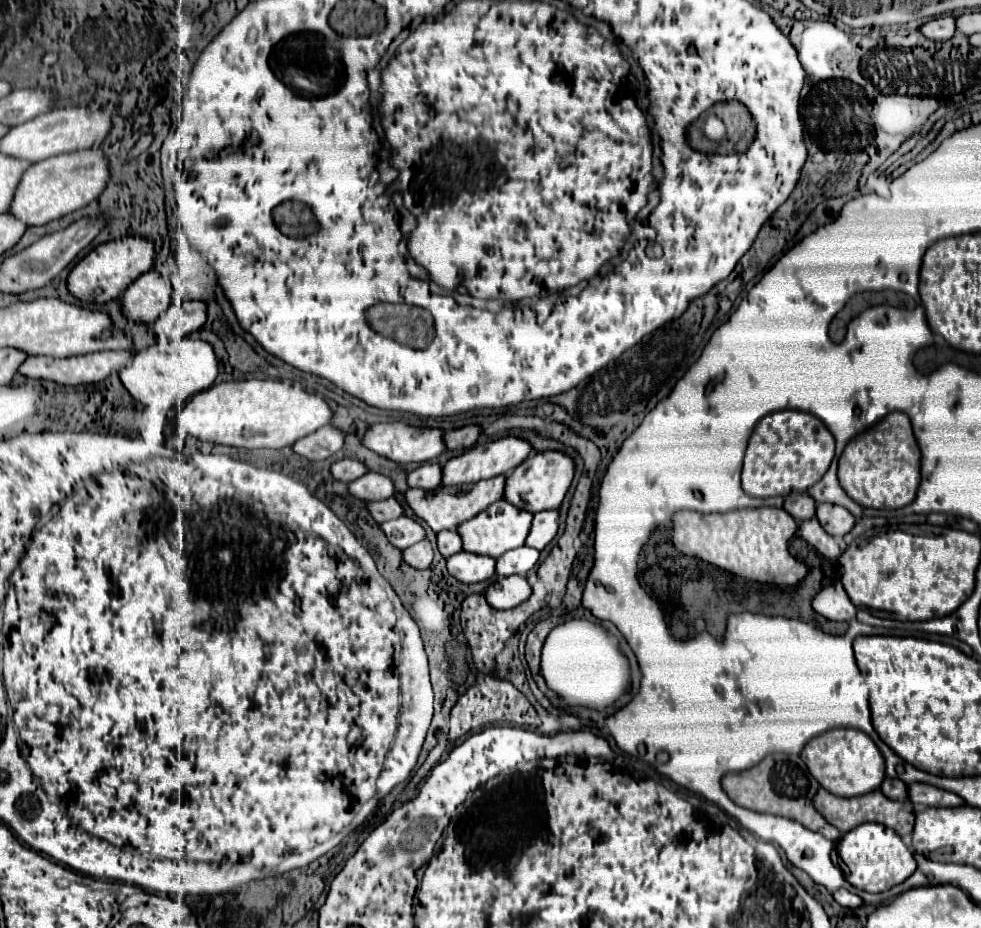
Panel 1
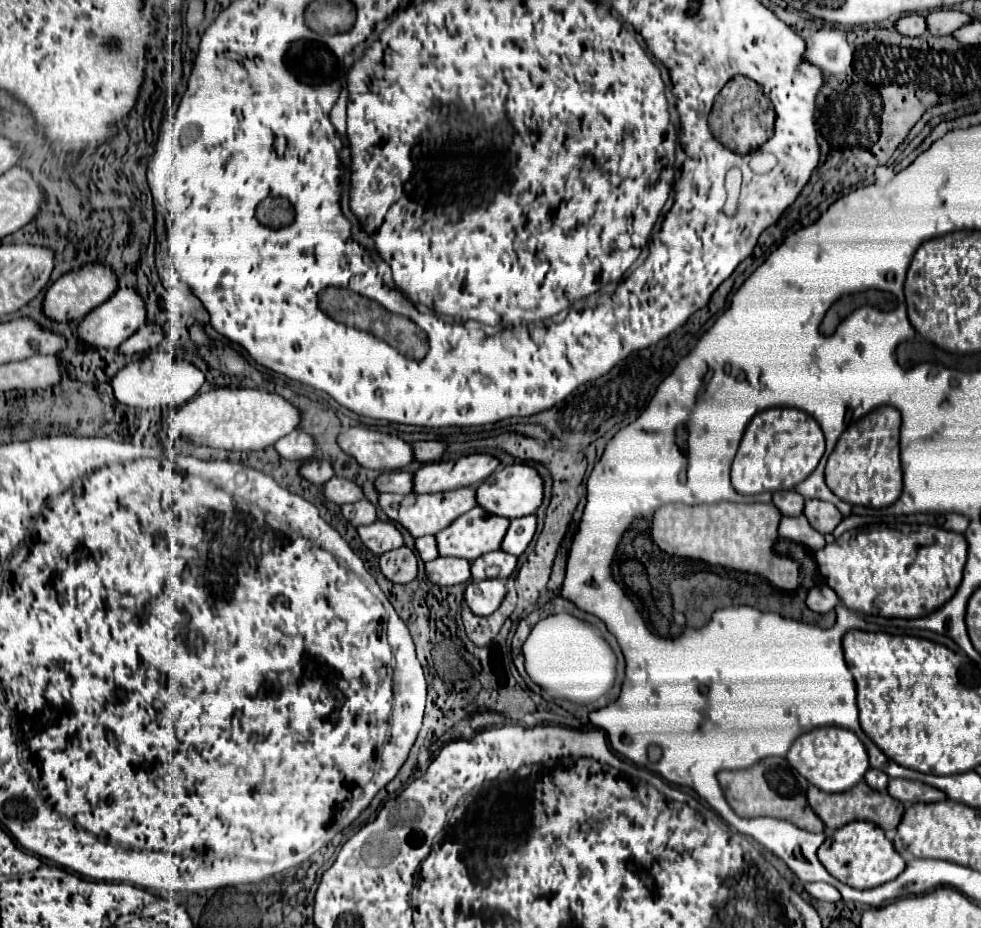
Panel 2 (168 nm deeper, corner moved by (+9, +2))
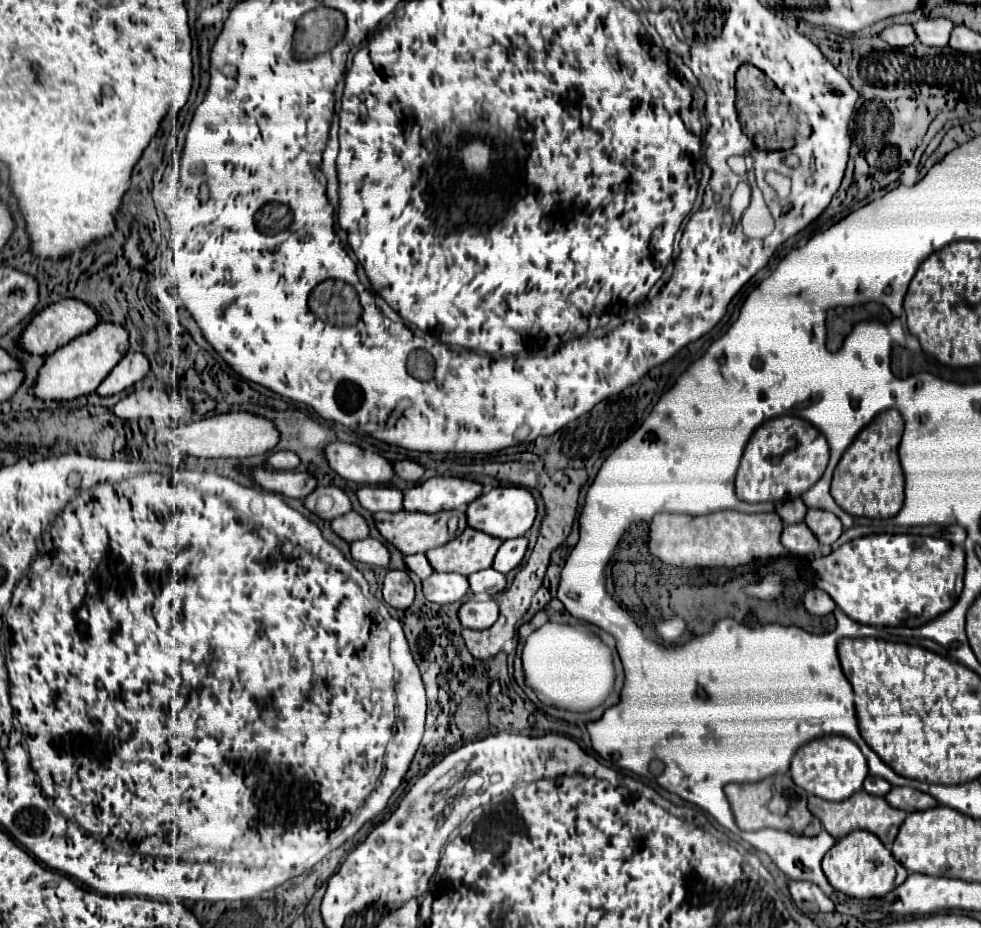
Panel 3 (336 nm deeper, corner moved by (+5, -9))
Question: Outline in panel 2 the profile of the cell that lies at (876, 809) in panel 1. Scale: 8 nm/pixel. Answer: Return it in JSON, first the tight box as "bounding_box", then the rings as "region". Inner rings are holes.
{"bounding_box":[807,781,903,831],"region":[[[865,781],[857,783],[855,787],[851,787],[849,791],[843,791],[843,793],[827,793],[827,791],[821,791],[817,787],[809,787],[807,789],[807,801],[809,805],[813,807],[813,811],[821,817],[821,821],[825,823],[825,827],[829,827],[831,831],[851,823],[851,821],[857,821],[857,819],[863,819],[863,821],[873,821],[875,825],[879,825],[883,831],[889,831],[889,829],[897,829],[901,817],[903,817],[903,803],[895,801],[889,793],[881,793],[881,791],[875,791],[871,789]]]}

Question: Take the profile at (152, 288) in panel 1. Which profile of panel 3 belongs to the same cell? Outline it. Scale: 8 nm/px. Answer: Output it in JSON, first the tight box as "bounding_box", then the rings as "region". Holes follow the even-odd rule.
{"bounding_box":[33,322,129,400],"region":[[[99,322],[93,330],[77,336],[71,344],[55,350],[39,370],[33,394],[43,400],[73,400],[77,396],[95,392],[113,366],[129,352],[129,332],[117,322]]]}

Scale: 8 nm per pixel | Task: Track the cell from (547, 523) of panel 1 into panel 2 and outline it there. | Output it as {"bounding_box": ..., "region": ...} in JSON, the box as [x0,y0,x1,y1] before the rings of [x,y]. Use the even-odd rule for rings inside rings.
{"bounding_box":[501,515,537,557],"region":[[[529,515],[529,517],[519,517],[515,521],[511,521],[509,529],[507,529],[507,535],[503,539],[503,545],[501,549],[505,553],[511,553],[515,557],[519,557],[527,545],[531,543],[533,535],[535,535],[535,529],[537,529],[537,519],[535,515]]]}

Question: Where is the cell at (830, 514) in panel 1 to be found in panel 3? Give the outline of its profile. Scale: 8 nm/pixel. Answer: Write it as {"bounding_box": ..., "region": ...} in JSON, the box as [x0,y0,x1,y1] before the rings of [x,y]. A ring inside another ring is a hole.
{"bounding_box":[805,510,843,546],"region":[[[809,510],[805,516],[805,524],[811,528],[815,538],[827,546],[831,546],[843,532],[841,520],[827,510]]]}

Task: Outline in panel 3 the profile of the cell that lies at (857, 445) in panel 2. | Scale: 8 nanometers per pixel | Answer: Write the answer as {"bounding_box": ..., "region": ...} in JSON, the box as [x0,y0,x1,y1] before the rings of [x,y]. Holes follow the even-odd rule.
{"bounding_box":[831,410,904,518],"region":[[[887,410],[879,414],[867,428],[863,428],[845,450],[831,482],[831,496],[845,512],[849,512],[851,516],[891,518],[901,510],[904,501],[904,475],[897,454],[901,436],[901,414],[897,410]]]}

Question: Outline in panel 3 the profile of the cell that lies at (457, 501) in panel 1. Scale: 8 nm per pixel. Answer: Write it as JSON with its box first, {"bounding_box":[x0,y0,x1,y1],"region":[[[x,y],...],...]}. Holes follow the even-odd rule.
{"bounding_box":[375,510,467,556],"region":[[[399,510],[399,512],[377,512],[375,514],[375,526],[377,526],[377,530],[381,532],[381,536],[385,540],[389,540],[391,544],[395,544],[405,556],[409,556],[409,554],[427,552],[431,548],[443,546],[449,540],[453,540],[455,536],[459,536],[467,528],[467,514],[463,510],[447,510],[447,512],[435,512],[435,514],[407,512],[407,510]],[[453,516],[457,516],[457,520],[459,520],[459,530],[455,534],[449,534],[447,522]]]}

